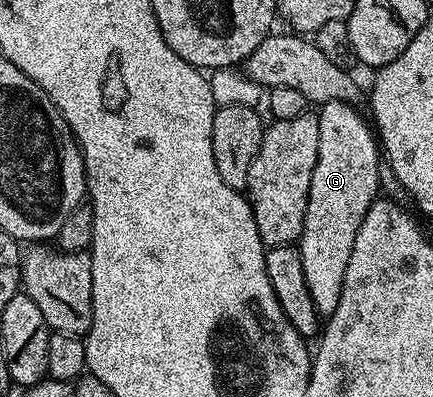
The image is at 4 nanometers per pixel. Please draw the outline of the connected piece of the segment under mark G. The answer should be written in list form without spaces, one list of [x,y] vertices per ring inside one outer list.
[[[329,102],[317,112],[317,166],[313,166],[313,182],[309,182],[309,202],[297,251],[305,284],[309,286],[309,298],[313,298],[313,306],[323,318],[331,316],[337,310],[337,302],[341,302],[353,242],[357,242],[369,206],[381,192],[381,145],[368,117],[363,117],[359,110],[353,104]]]

